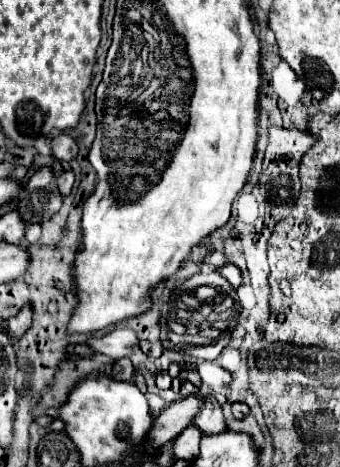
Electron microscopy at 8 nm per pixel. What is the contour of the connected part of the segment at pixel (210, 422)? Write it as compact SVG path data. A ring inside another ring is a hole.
M209 401L209 403L201 409L201 413L195 417L195 425L197 425L205 435L227 431L221 405L219 405L217 401Z

